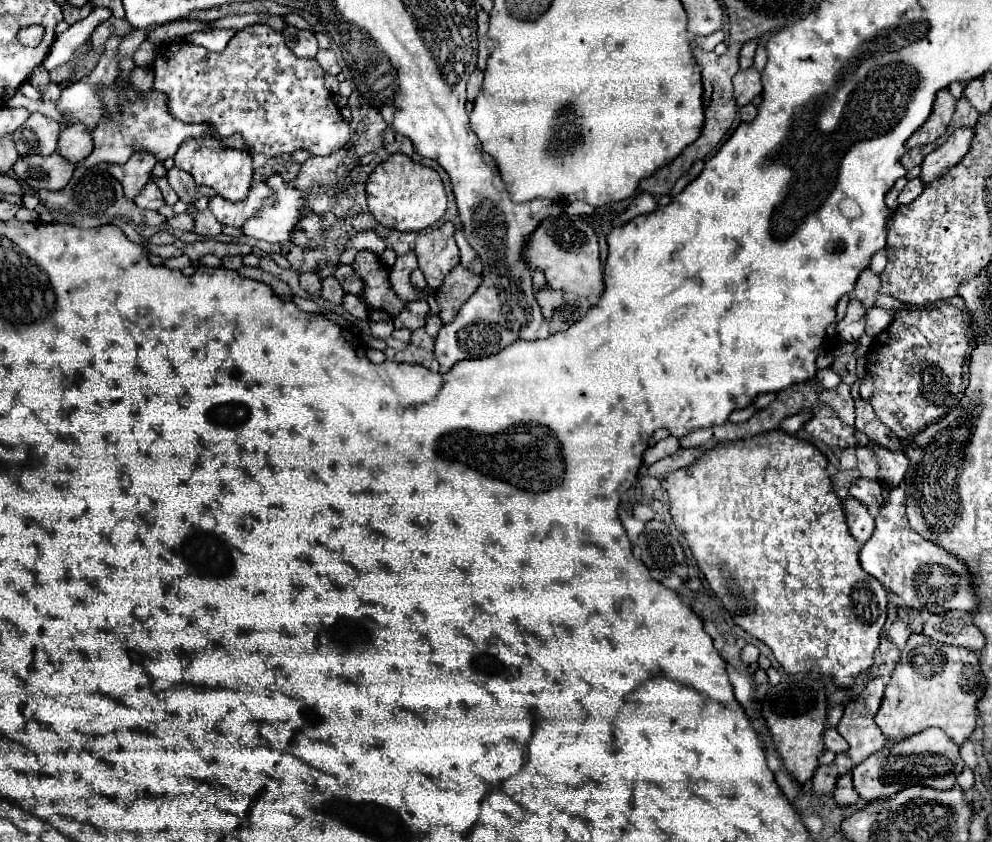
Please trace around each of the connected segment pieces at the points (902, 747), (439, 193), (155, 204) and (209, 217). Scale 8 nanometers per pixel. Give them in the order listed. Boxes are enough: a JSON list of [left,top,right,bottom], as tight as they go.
[[853,728,965,802],[367,154,447,230],[135,182,165,210],[187,204,221,236]]

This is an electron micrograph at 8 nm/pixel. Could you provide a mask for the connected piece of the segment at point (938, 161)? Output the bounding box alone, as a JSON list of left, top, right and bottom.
[921,126,973,184]

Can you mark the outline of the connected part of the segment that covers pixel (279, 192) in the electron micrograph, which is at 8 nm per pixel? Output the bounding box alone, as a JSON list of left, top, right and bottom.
[243,176,305,242]

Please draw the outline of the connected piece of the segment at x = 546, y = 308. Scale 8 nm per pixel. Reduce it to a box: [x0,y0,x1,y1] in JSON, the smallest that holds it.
[537,286,563,318]

